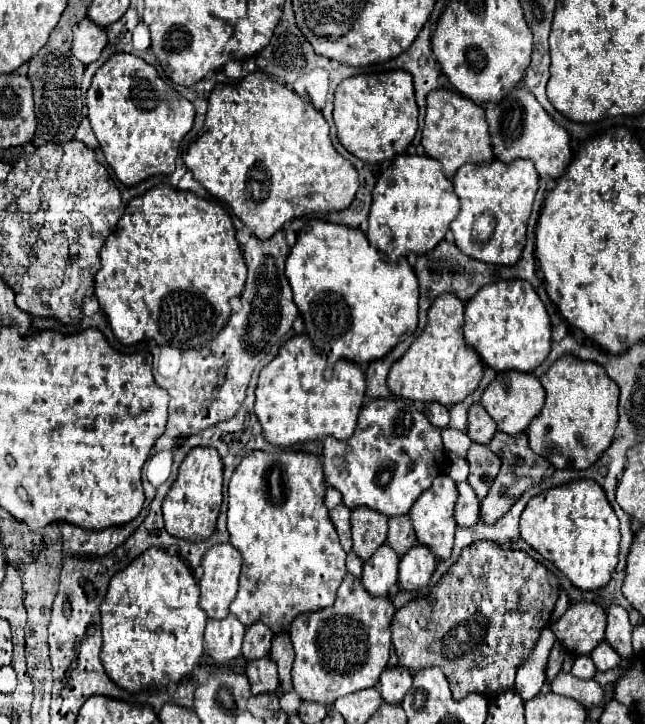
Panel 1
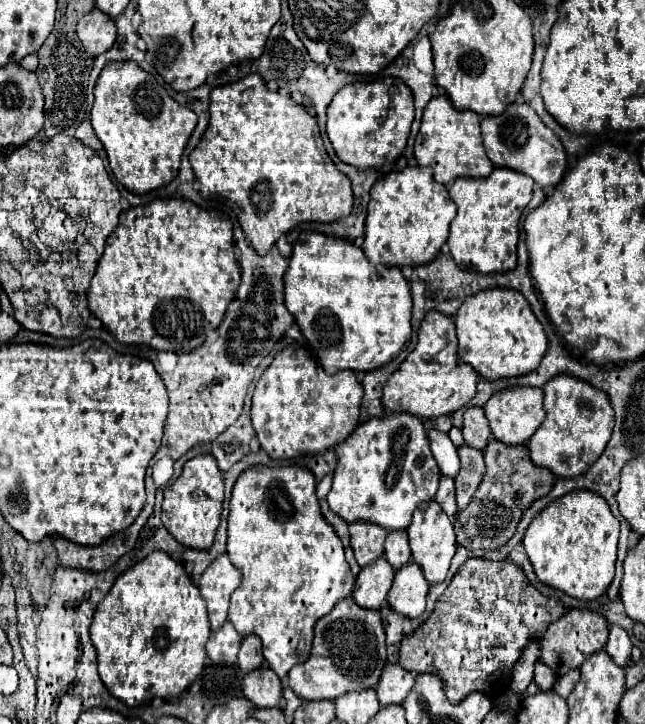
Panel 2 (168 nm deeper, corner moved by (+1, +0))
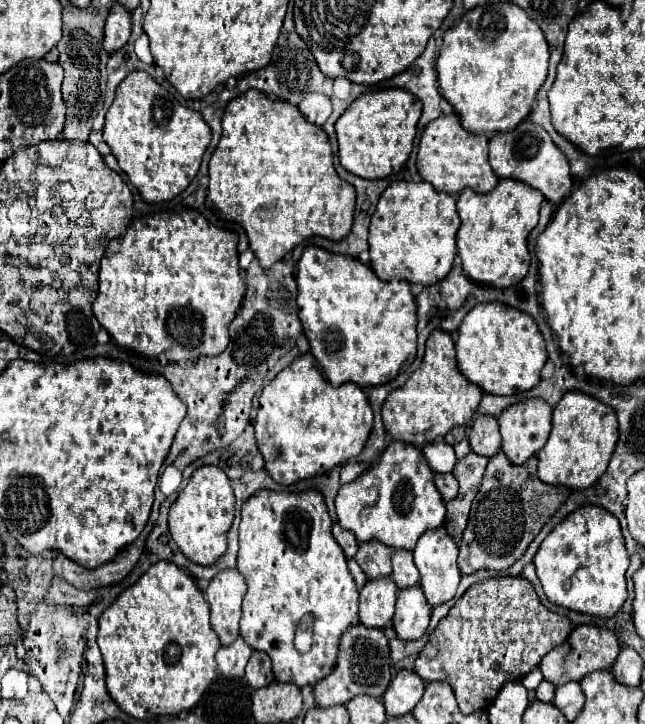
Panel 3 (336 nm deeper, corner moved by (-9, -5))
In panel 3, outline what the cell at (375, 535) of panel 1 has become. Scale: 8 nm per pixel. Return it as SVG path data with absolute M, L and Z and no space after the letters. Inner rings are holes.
M372 540L372 542L366 542L366 544L362 542L362 544L358 544L356 562L366 572L368 578L390 576L392 552L394 550L390 550L388 546L382 546L382 542L378 542L378 540Z

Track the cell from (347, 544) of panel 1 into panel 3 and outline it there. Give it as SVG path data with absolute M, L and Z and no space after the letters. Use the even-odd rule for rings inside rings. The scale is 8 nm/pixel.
M338 522L332 526L332 534L334 534L336 542L340 544L340 548L344 550L346 558L354 558L356 550L358 550L358 542L356 542L354 534L350 534L350 530L342 530L342 526L338 526Z

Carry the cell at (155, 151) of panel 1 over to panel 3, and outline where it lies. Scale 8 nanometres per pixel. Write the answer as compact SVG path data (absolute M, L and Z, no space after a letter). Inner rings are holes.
M134 72L118 86L102 132L118 166L150 204L172 200L194 180L212 136L210 126L196 110L182 106L146 72Z

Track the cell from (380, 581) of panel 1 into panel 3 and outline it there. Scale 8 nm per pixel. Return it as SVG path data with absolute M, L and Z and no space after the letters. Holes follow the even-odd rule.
M390 576L374 578L360 590L360 622L372 628L386 628L394 616L398 586Z

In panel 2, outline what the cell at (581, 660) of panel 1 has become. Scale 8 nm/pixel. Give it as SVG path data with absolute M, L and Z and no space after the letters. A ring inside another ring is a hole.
M572 669L572 673L566 673L566 675L558 677L558 683L554 685L554 691L556 691L562 699L566 699L566 697L570 695L570 691L574 689L574 685L576 685L578 679L580 679L580 673L578 673L576 669Z

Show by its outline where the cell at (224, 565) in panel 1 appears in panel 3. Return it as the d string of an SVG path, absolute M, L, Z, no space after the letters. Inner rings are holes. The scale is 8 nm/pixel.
M236 568L222 570L222 574L216 574L204 592L210 604L210 624L222 644L230 644L238 638L240 602L244 592L244 576Z

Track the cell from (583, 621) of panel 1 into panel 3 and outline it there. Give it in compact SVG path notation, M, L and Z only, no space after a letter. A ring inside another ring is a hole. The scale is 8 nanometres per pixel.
M580 624L570 632L570 636L566 638L566 642L562 646L558 646L556 650L550 650L550 654L546 654L542 658L540 670L542 670L544 678L556 686L566 684L570 680L580 682L586 674L590 674L594 670L610 670L618 652L620 652L620 644L612 630L590 626L590 624Z

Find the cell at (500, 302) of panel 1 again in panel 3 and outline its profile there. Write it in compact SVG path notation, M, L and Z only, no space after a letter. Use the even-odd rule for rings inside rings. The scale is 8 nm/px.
M484 302L474 306L456 330L456 358L458 370L484 392L514 394L516 390L530 390L540 382L540 370L548 354L538 324L530 314L502 302Z

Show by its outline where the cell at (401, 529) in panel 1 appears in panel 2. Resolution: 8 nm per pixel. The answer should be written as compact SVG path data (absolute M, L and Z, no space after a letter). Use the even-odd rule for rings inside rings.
M390 531L386 537L384 557L392 565L392 569L400 569L410 561L410 549L408 549L408 535L406 531Z

